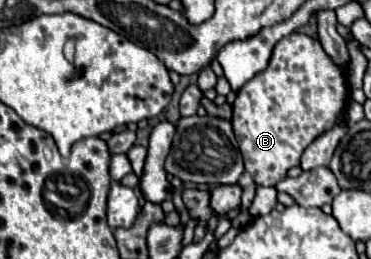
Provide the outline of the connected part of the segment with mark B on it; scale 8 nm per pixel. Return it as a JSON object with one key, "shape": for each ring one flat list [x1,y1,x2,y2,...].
{"shape":[[294,32,278,46,274,46,274,54,270,58,270,64,264,72,258,72,242,90,238,90,236,102,232,104,234,116,232,116,232,128,238,138,238,146,244,158,244,168,252,176,252,180,258,186,274,186,282,178,286,178,286,172,300,164,302,152,326,130,330,130,334,124,340,122,342,112,346,108,350,90,344,82,344,76,338,74,338,66,330,62,326,52,322,50,322,44,306,34]]}

